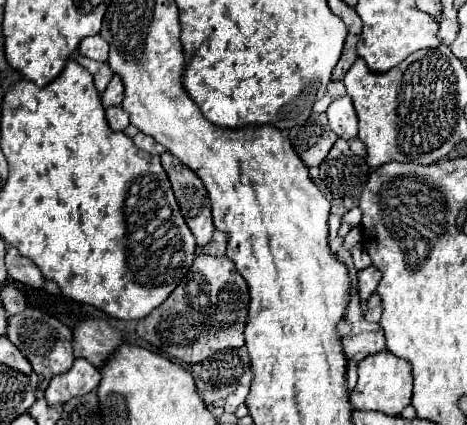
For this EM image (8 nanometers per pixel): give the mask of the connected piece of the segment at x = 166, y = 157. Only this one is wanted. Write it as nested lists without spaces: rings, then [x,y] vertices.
[[[169,151],[161,153],[161,163],[169,175],[175,199],[181,207],[181,213],[191,233],[197,239],[197,245],[199,247],[207,245],[211,241],[215,227],[213,227],[209,197],[207,197],[207,189],[203,187],[203,181],[187,165],[179,163],[179,159],[173,157]]]

